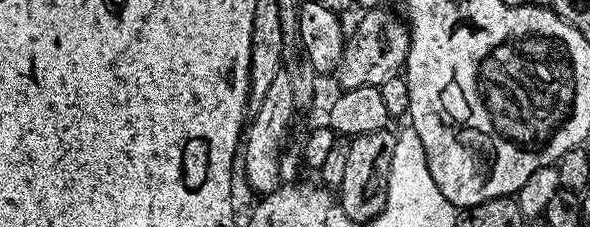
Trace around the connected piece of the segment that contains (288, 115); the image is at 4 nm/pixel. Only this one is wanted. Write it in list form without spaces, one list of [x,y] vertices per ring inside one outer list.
[[[286,72],[271,80],[267,92],[263,95],[263,104],[252,111],[251,121],[243,136],[243,158],[245,154],[245,178],[257,196],[268,196],[277,189],[281,178],[281,137],[285,129],[293,122],[293,114],[298,113],[294,101],[294,90],[291,76]]]

